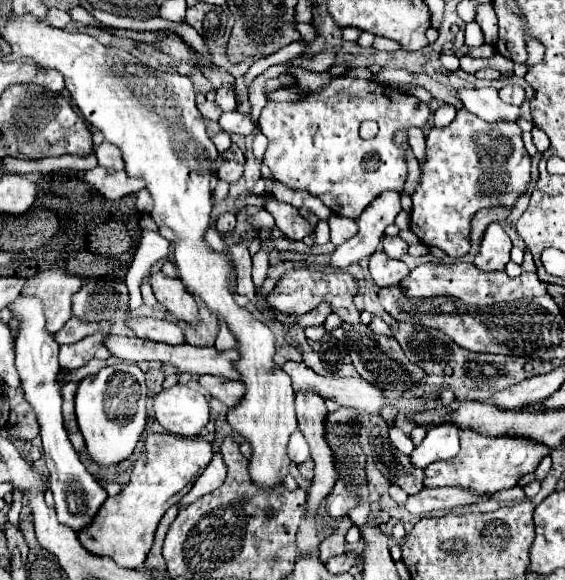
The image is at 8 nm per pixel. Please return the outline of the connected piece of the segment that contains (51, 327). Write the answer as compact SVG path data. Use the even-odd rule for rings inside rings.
M47 270L29 278L21 294L31 294L41 298L45 310L45 330L55 334L73 314L71 314L71 296L83 284L81 278L71 276L63 270Z

